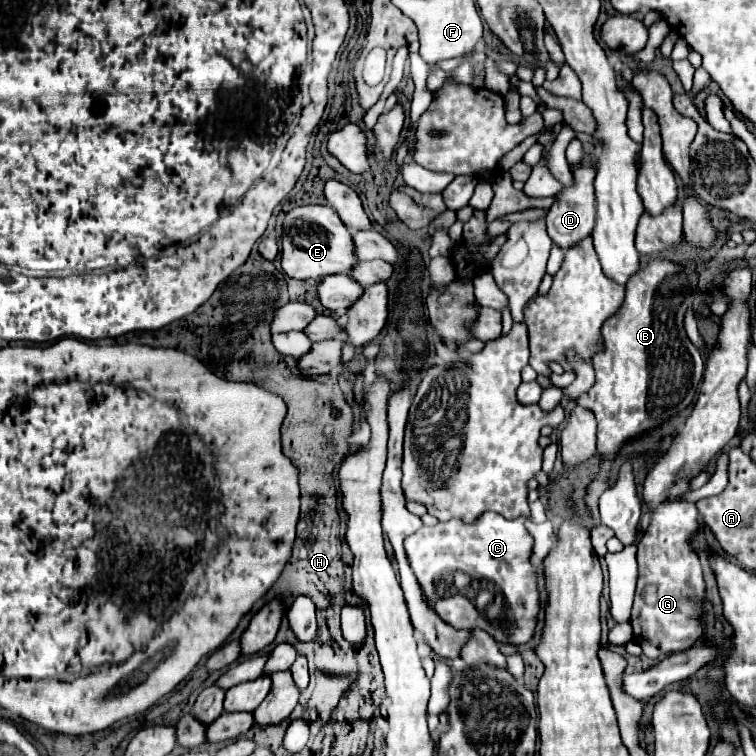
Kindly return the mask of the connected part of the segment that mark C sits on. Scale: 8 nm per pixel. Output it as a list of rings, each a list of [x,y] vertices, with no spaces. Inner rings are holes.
[[[486,511],[482,513],[474,523],[464,523],[460,519],[452,519],[448,523],[438,523],[434,527],[422,527],[416,533],[412,533],[410,537],[406,537],[404,541],[404,551],[408,557],[408,563],[412,567],[412,573],[418,581],[418,585],[424,591],[424,597],[428,599],[430,607],[434,609],[434,613],[446,621],[448,625],[456,627],[456,629],[484,629],[486,633],[490,633],[498,643],[506,643],[506,645],[524,645],[534,637],[536,625],[538,625],[538,613],[540,613],[540,595],[538,595],[538,579],[536,579],[536,569],[532,565],[532,545],[534,539],[528,533],[528,529],[524,527],[524,523],[530,521],[530,517],[518,517],[518,519],[504,519],[498,513]],[[454,571],[462,571],[466,575],[470,575],[472,579],[498,579],[496,587],[502,593],[502,613],[496,617],[488,617],[484,613],[480,613],[476,609],[476,605],[466,599],[466,597],[440,597],[438,595],[438,581],[444,575],[450,575]]]

